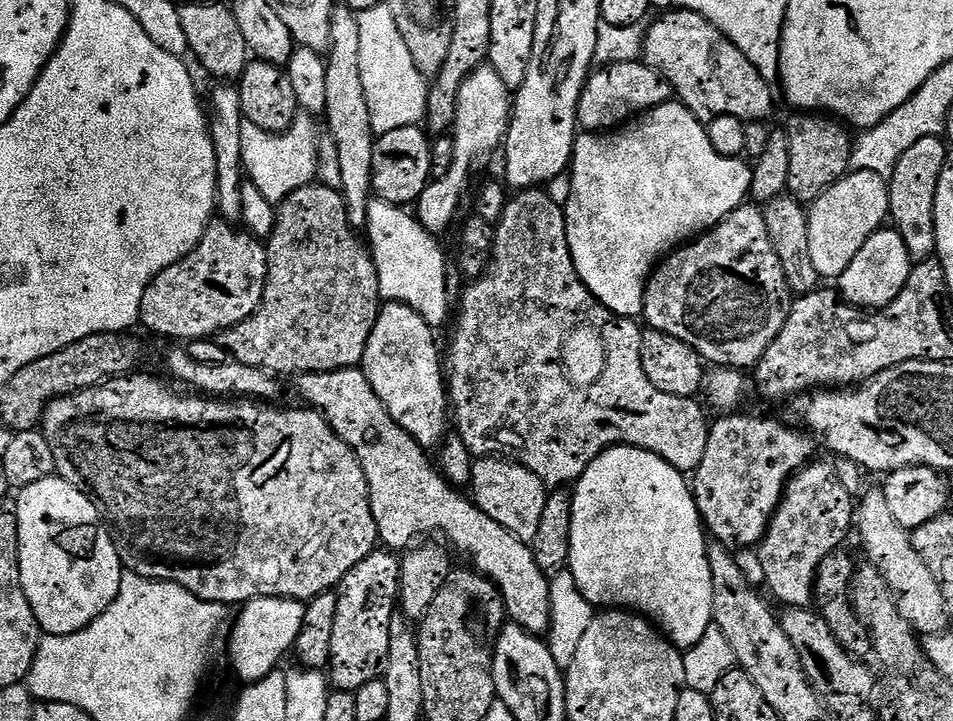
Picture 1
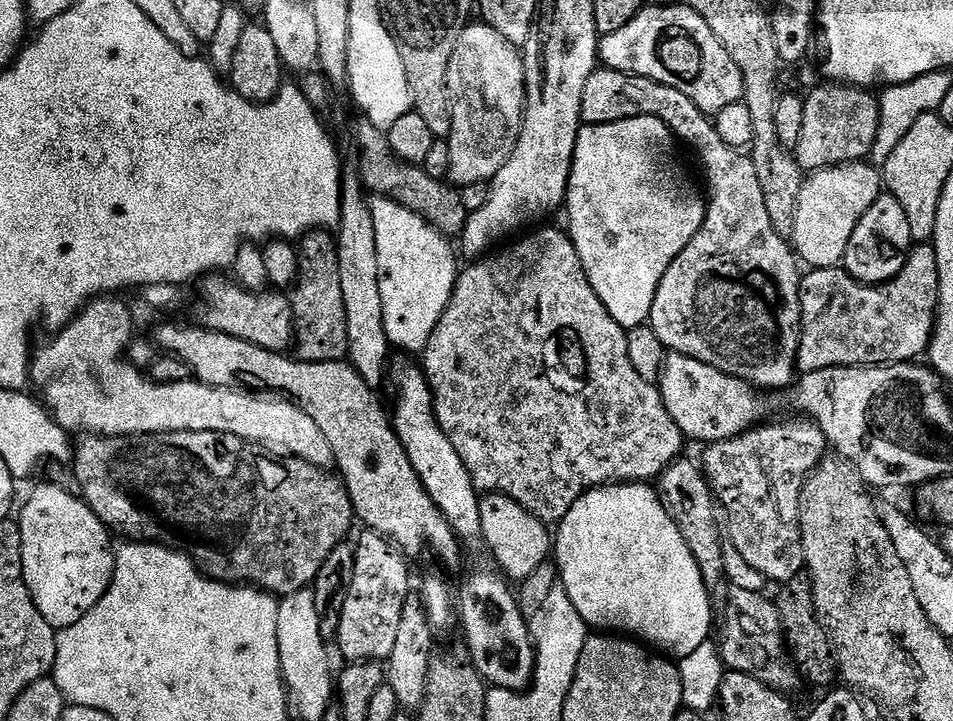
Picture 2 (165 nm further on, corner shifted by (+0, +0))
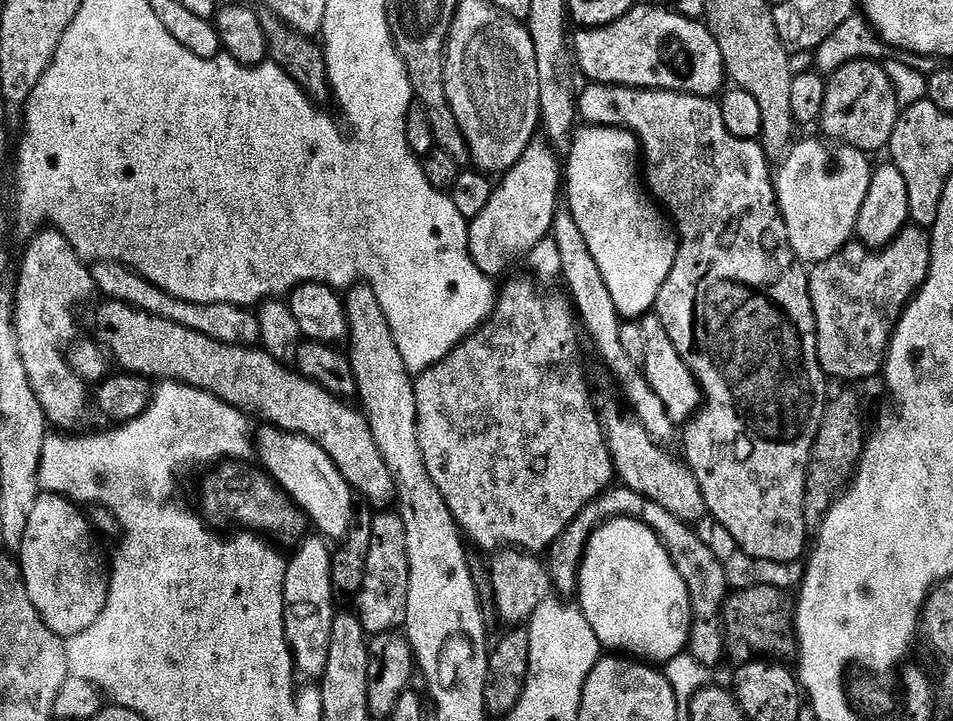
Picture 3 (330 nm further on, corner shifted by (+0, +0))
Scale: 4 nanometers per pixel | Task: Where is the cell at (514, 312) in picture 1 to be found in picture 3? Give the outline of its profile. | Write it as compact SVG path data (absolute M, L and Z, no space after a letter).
M535 279L532 280L512 280L505 288L501 287L496 306L486 323L471 332L454 350L450 350L442 362L419 373L414 383L418 406L418 446L422 446L422 462L426 462L430 478L434 478L434 486L442 490L442 498L446 498L446 506L450 506L450 514L455 518L461 533L480 548L496 550L501 546L511 546L516 550L540 554L551 548L552 543L564 533L568 523L587 504L591 504L601 492L613 487L614 469L608 444L604 441L601 417L592 409L592 396L584 385L584 372L580 369L580 340L576 337L578 317L575 307L567 295L559 296L552 292L547 296L540 292L541 285Z

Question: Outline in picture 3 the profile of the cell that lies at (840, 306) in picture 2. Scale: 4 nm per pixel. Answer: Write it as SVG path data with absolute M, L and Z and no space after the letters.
M905 226L885 248L879 250L870 250L865 244L859 242L849 242L845 248L838 250L838 254L834 254L830 258L826 258L821 264L811 265L808 272L808 289L810 290L810 302L814 310L814 322L816 323L816 353L818 354L818 362L823 370L825 377L836 380L868 380L871 376L879 377L884 366L884 357L888 355L888 347L892 341L892 332L898 326L900 316L904 313L910 301L916 297L920 287L926 282L926 278L930 274L930 266L932 265L932 238L925 229L915 226Z

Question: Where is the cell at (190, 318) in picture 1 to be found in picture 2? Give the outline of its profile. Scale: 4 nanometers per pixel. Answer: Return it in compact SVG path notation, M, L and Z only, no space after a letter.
M209 274L199 285L200 296L204 299L203 327L211 332L230 334L239 340L249 340L254 346L262 346L271 352L287 353L293 347L296 335L291 299L276 290L263 294L249 292L241 288L235 279L227 278L224 274Z

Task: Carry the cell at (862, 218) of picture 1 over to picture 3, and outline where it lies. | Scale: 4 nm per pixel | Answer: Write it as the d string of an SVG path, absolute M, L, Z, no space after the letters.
M827 139L800 140L788 150L788 155L779 161L774 172L776 185L776 202L780 206L780 213L786 222L788 241L796 252L797 260L809 265L821 264L826 258L838 254L853 239L858 214L862 210L862 202L866 202L866 190L870 190L874 164L869 157L857 148L837 146Z

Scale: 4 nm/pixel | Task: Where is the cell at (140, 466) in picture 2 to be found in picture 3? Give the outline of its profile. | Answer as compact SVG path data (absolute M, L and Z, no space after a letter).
M221 462L209 471L212 473L205 478L204 489L200 492L203 519L212 526L240 524L236 526L271 538L280 546L299 545L310 528L308 517L263 467L251 468L250 465L248 462Z

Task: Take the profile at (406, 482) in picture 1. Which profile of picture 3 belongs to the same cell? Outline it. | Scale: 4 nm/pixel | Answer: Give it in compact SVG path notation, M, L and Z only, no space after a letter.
M105 299L101 303L97 306L96 317L92 320L92 328L96 331L94 339L104 347L117 369L131 372L133 376L147 376L156 382L189 384L198 390L206 390L240 412L251 414L253 417L261 416L271 427L310 438L320 444L322 450L326 450L326 454L330 454L342 478L346 478L348 485L359 495L361 492L364 495L361 497L367 503L373 506L388 506L391 505L388 503L396 500L396 487L392 475L390 470L386 470L386 462L382 462L382 454L374 442L374 434L370 430L368 419L359 407L322 390L322 386L310 382L299 372L280 363L263 347L226 345L208 338L206 334L180 326L177 322L168 321L154 313L143 312L142 309L132 308L122 301Z

